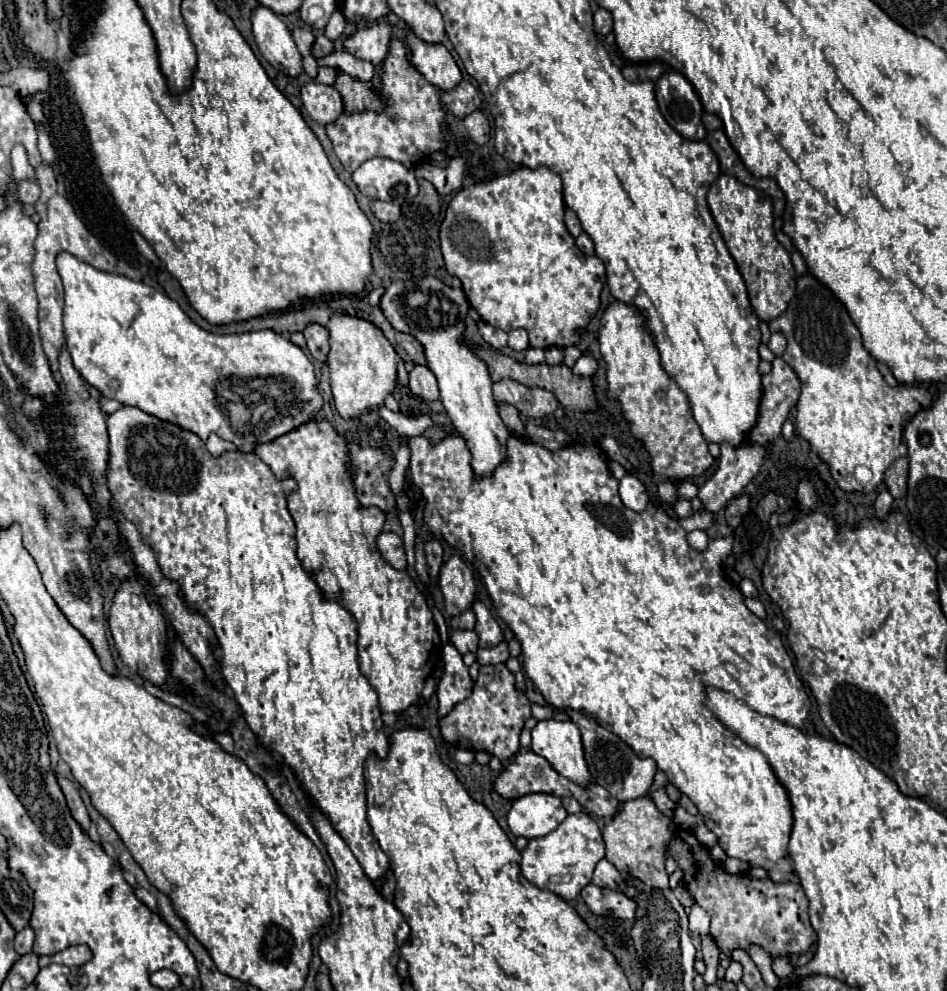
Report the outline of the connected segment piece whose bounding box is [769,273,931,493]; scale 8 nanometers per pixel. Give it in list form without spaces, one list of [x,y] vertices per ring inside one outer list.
[[[809,273],[797,279],[795,297],[783,315],[769,321],[769,329],[787,337],[783,361],[793,367],[801,381],[797,433],[829,465],[841,491],[871,493],[883,483],[885,471],[895,459],[907,457],[903,427],[915,413],[931,407],[927,387],[889,387],[877,369],[877,361],[865,351],[859,329],[843,303]]]

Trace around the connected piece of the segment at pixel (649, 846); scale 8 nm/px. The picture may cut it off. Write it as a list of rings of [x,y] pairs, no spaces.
[[[639,797],[635,801],[621,803],[619,815],[611,819],[611,823],[603,829],[605,839],[605,857],[613,863],[619,871],[625,871],[637,877],[641,883],[658,889],[669,888],[669,875],[665,869],[665,855],[669,841],[675,837],[675,823],[673,819],[665,817],[653,803],[651,797]]]

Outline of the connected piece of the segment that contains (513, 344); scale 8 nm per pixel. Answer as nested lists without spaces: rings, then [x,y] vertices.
[[[513,329],[509,331],[509,347],[515,351],[523,351],[529,347],[529,339],[527,339],[527,331],[525,329]]]

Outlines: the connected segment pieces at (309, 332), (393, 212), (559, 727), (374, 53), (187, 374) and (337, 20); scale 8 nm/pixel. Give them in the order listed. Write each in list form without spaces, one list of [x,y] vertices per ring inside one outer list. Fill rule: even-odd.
[[[307,325],[307,329],[303,331],[305,341],[307,341],[307,349],[311,351],[313,359],[317,361],[327,361],[329,355],[329,331],[321,325]]]
[[[373,201],[371,209],[373,209],[375,217],[379,221],[383,221],[383,223],[393,223],[393,221],[397,221],[401,217],[399,207],[393,205],[393,203],[387,203],[387,201]]]
[[[557,719],[539,721],[531,735],[531,749],[545,757],[559,775],[581,787],[589,787],[593,783],[587,761],[583,757],[581,735],[575,723]]]
[[[379,23],[371,29],[357,31],[349,39],[345,39],[345,49],[357,59],[365,59],[377,65],[387,53],[389,33],[391,33],[391,27],[385,23]]]
[[[59,253],[57,271],[65,287],[63,325],[67,351],[81,377],[105,397],[179,425],[181,429],[195,433],[201,441],[207,441],[209,433],[217,433],[221,439],[235,443],[241,453],[253,453],[257,445],[271,443],[319,415],[323,397],[317,389],[313,363],[301,347],[275,331],[213,335],[195,325],[179,303],[165,293],[115,273],[97,271],[87,263],[79,263],[69,253]],[[113,379],[119,383],[119,389],[115,391],[109,389]]]
[[[335,11],[335,13],[331,15],[331,19],[329,19],[329,23],[327,23],[327,27],[325,27],[323,35],[325,35],[327,39],[335,41],[335,39],[339,39],[339,37],[341,37],[343,29],[345,29],[345,17],[343,17],[339,11]]]

